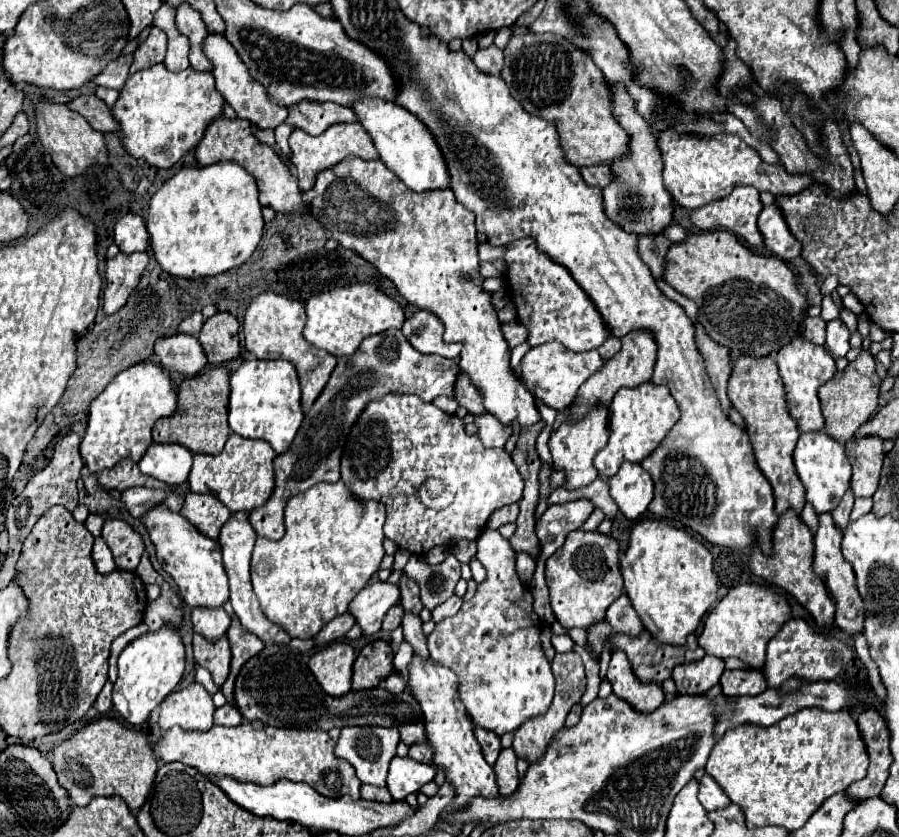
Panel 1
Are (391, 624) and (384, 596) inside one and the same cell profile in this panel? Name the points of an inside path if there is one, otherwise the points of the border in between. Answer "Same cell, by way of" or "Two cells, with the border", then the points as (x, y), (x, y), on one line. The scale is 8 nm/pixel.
Two cells, with the border (382, 630), (382, 621), (385, 617), (385, 614), (393, 606), (400, 604)

